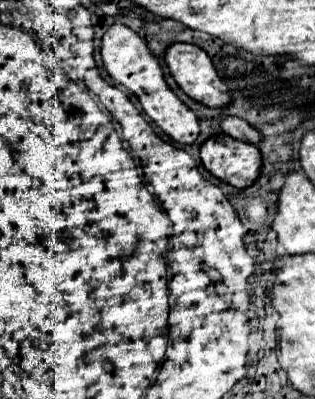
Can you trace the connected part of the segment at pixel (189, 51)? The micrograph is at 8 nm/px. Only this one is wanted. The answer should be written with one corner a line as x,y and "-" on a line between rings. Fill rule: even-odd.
172,44
166,50
166,64
178,86
192,100
218,110
230,104
230,90
202,48
194,44

